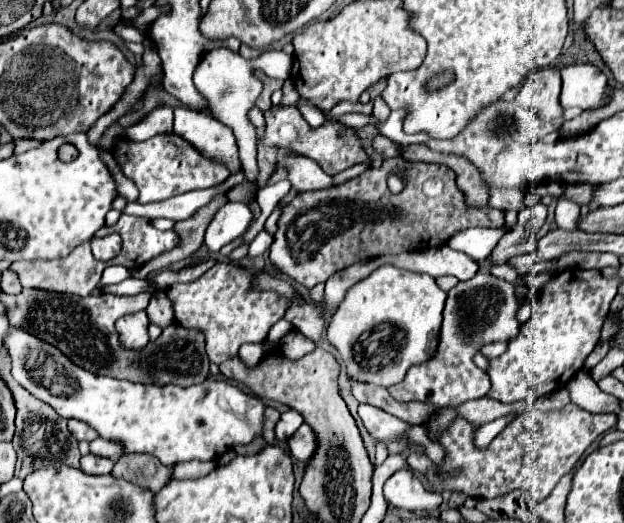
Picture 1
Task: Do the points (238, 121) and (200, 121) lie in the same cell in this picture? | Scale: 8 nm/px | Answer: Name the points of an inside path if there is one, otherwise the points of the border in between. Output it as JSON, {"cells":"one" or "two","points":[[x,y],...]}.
{"cells":"two","points":[[207,111],[234,131],[239,148],[242,172]]}

